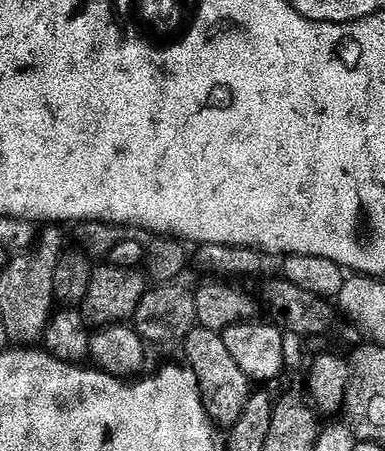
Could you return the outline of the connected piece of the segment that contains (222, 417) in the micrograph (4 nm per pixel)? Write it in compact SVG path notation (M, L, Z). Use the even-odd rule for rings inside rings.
M197 327L184 340L186 357L189 368L194 371L194 378L198 380L198 390L202 396L202 406L210 416L215 426L229 427L235 425L248 407L248 399L252 392L252 383L240 371L236 359L232 359L228 347L224 347L221 332Z

